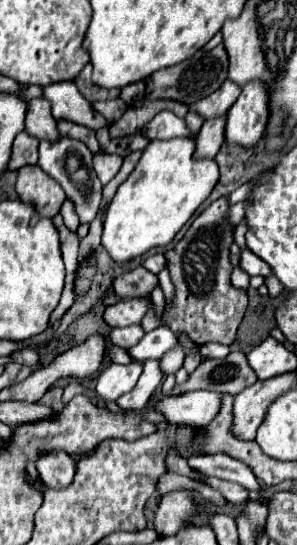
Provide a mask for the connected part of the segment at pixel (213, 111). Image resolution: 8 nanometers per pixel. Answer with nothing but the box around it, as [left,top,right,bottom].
[190,80,242,120]

